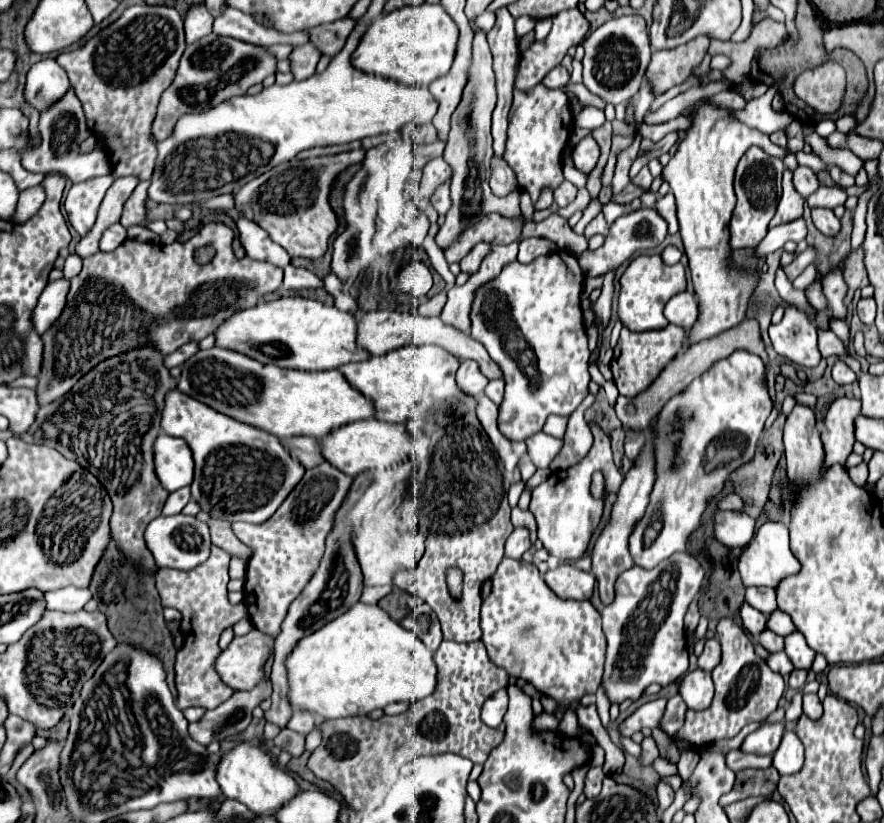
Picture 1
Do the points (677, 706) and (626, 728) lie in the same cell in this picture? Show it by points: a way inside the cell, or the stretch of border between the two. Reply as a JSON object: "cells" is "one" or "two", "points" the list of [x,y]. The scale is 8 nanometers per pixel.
{"cells":"two","points":[[659,728],[661,718],[665,713],[667,700]]}

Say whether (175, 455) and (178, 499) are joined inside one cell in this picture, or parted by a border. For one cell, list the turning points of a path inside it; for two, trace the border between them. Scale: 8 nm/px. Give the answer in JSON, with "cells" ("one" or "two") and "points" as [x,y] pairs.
{"cells":"two","points":[[169,492],[177,491],[182,487],[191,486]]}

